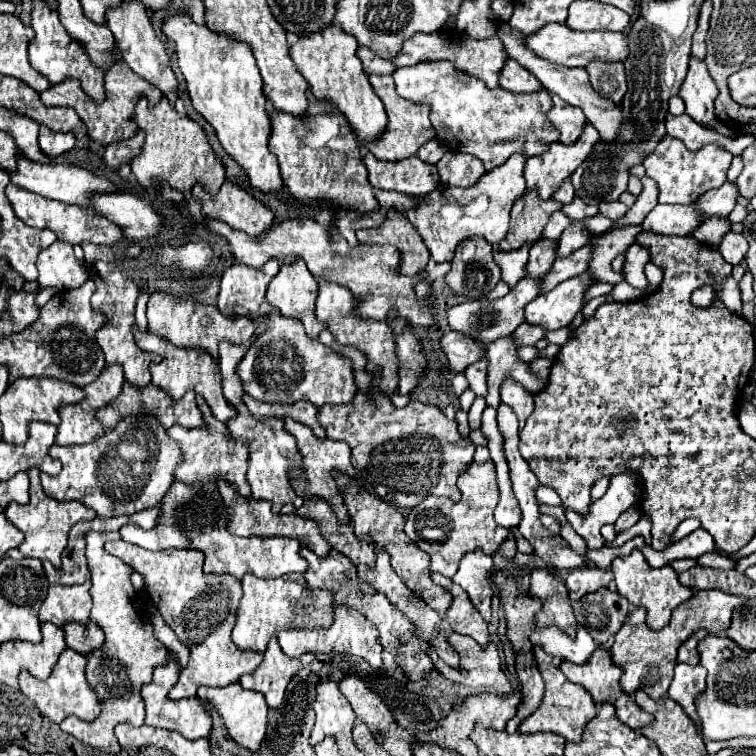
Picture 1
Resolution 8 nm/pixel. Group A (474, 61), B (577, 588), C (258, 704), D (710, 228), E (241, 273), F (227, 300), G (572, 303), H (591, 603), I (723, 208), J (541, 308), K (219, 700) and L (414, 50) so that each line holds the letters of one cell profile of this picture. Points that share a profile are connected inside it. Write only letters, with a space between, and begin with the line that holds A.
A L
B
C K
D
E F
G J
H
I

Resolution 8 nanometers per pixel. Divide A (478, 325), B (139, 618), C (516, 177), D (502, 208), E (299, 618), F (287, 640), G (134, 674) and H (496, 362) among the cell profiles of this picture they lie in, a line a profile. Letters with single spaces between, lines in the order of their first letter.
A
B G
C D
E
F
H

